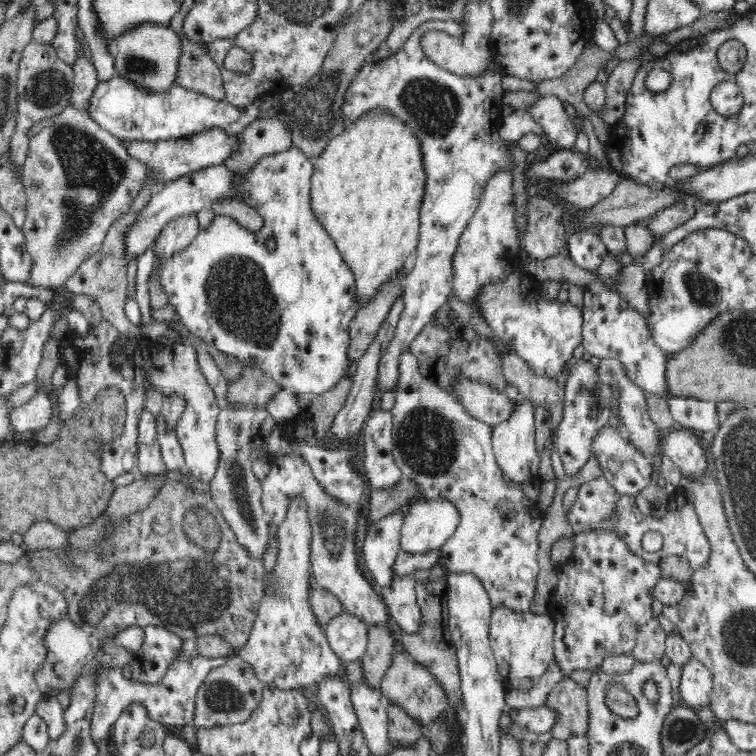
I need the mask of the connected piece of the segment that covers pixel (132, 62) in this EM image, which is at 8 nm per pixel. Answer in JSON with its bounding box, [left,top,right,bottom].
[109,24,181,91]

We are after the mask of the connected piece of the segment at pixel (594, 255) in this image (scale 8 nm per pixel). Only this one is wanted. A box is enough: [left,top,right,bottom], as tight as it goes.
[567,230,606,272]

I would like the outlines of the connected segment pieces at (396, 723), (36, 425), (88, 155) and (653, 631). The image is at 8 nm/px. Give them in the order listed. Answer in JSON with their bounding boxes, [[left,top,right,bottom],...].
[[388,704,423,748],[9,390,52,433],[23,105,146,290],[632,619,667,662]]

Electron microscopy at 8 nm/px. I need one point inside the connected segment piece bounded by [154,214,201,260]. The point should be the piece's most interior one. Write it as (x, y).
(179, 233)

